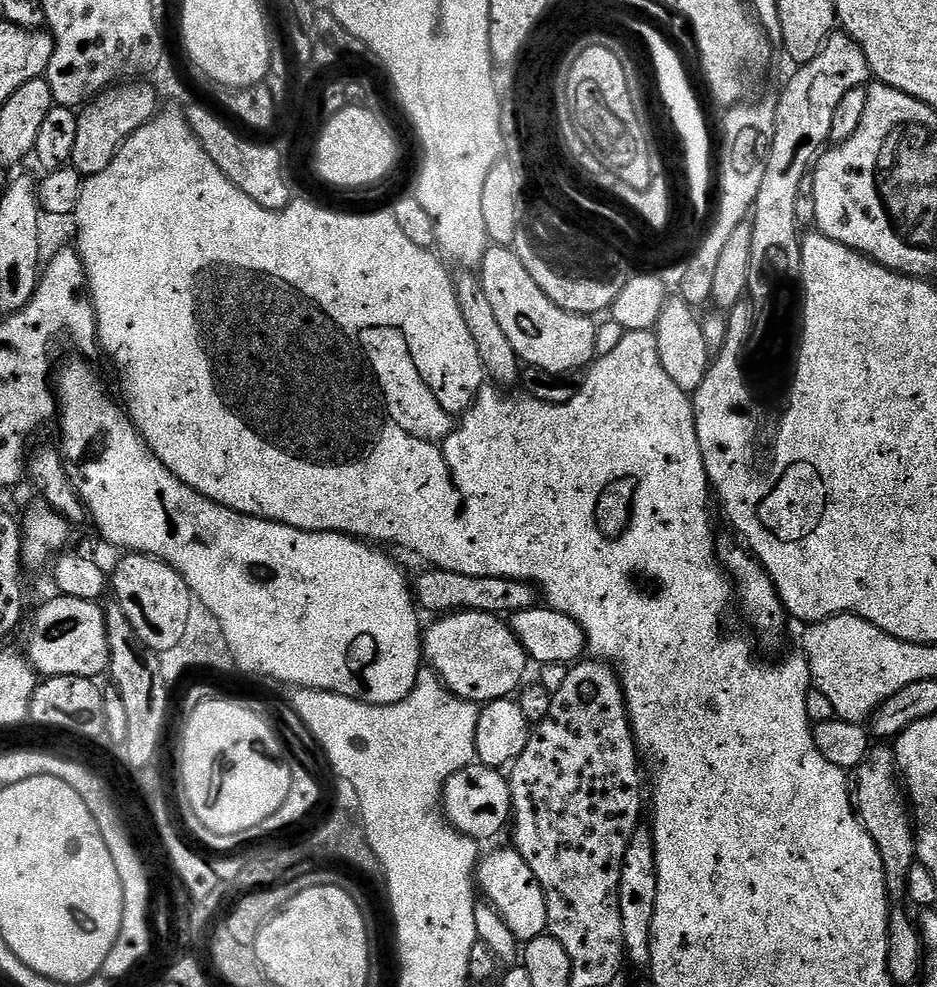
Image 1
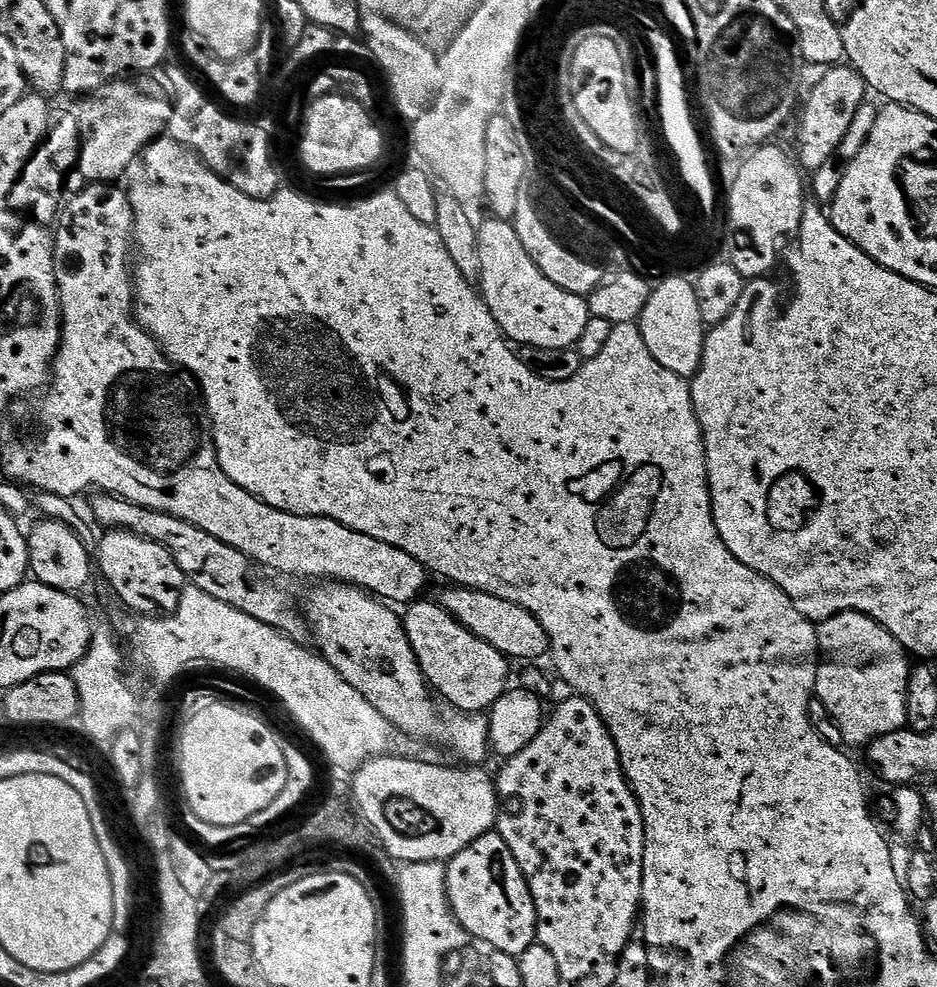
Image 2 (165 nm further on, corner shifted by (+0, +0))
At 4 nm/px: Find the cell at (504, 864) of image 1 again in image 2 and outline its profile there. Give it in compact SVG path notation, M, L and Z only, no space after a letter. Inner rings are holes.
M495 830L487 832L482 838L470 842L470 846L466 846L457 856L447 861L446 890L452 913L456 916L461 928L473 941L479 942L481 945L489 944L492 952L505 952L517 958L531 944L537 943L536 907L534 898L530 894L530 886L526 882L518 862L514 862L514 854L510 854L510 846L506 846L506 842L500 837L499 832Z

